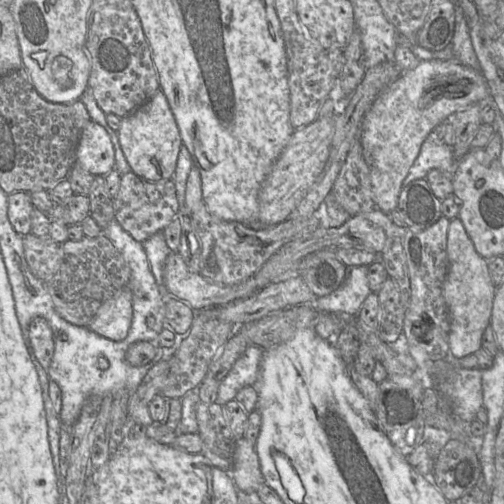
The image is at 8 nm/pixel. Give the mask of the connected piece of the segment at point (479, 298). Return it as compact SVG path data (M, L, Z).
M458 217L450 221L447 254L449 271L444 282L444 298L450 320L449 355L453 358L463 358L482 347L484 331L491 323L497 287L492 281L488 261L478 254Z

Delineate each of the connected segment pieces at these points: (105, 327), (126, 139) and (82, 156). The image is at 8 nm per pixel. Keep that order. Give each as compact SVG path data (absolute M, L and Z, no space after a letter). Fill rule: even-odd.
M126 286L100 306L88 328L112 341L122 341L128 334L132 313L132 291Z
M160 89L142 106L121 118L117 135L125 159L135 175L149 182L172 179L183 142L175 117Z
M92 120L81 132L75 164L94 176L106 176L114 169L115 156L110 137L101 125Z

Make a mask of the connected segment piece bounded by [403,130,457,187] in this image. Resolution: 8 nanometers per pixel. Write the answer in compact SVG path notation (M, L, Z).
M432 130L423 142L418 157L403 181L403 187L414 180L426 178L433 169L438 169L449 176L454 176L456 168L457 160L454 156L454 150Z

